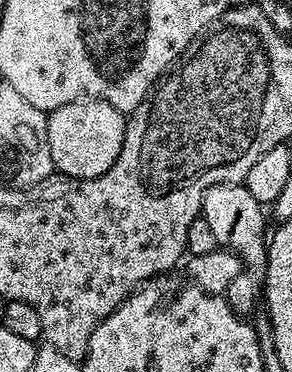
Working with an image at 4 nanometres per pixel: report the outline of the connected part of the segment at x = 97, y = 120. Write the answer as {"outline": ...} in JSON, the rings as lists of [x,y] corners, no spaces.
{"outline":[[[75,100],[73,104],[65,104],[64,107],[49,113],[46,117],[46,125],[48,126],[48,150],[52,150],[52,162],[54,163],[55,169],[63,176],[74,176],[78,180],[91,180],[107,172],[114,165],[119,154],[122,153],[122,144],[126,140],[126,121],[127,117],[114,109],[106,100]]]}

